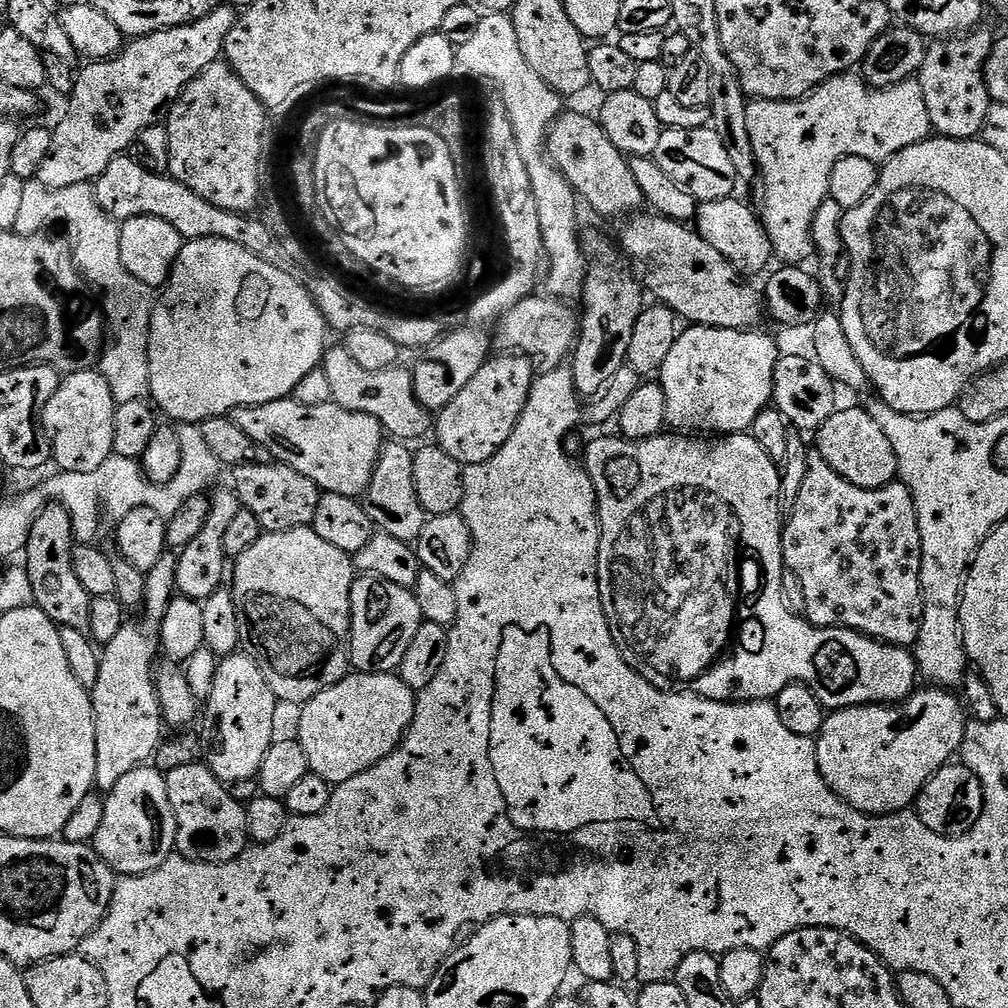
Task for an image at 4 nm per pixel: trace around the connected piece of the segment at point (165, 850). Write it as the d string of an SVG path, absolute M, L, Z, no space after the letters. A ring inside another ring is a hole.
M141 766L130 770L130 774L126 774L118 781L118 786L114 786L104 796L102 824L95 836L94 847L112 871L121 877L141 876L150 870L158 870L162 862L173 856L176 847L176 819L170 806L170 794L166 790L165 773L152 767Z

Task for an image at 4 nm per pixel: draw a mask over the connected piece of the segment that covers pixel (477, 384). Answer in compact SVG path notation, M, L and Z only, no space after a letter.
M523 354L500 355L504 356L493 355L485 360L478 374L458 390L448 405L435 413L435 443L462 466L486 462L506 446L506 438L514 434L514 426L532 389L532 361Z

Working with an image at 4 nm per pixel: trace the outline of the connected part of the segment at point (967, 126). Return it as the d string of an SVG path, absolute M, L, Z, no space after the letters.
M981 26L951 38L936 38L927 45L918 79L930 113L932 132L951 140L975 140L984 131L993 98L984 77L984 64L992 49L993 33Z

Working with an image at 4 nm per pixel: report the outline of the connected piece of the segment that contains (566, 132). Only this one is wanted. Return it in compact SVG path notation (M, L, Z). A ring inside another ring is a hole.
M565 111L548 129L549 160L570 182L577 197L582 198L596 212L604 216L616 216L619 212L635 213L645 207L642 190L638 190L638 181L628 165L629 157L619 152L606 138L599 119L583 116L580 112Z

